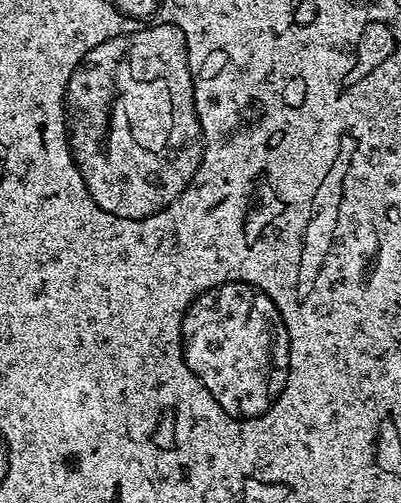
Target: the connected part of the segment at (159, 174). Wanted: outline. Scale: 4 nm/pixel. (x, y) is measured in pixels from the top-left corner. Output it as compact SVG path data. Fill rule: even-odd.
M153 24L151 27L141 28L127 35L113 37L109 41L101 41L101 45L89 49L89 53L85 53L85 57L79 62L77 69L73 69L69 77L65 106L67 108L67 141L71 145L71 155L89 189L89 197L93 197L93 201L97 201L97 205L101 205L105 213L113 213L113 217L122 219L144 219L155 215L168 207L190 185L191 176L197 173L203 145L203 130L195 112L195 90L189 69L185 33L181 33L178 25Z

